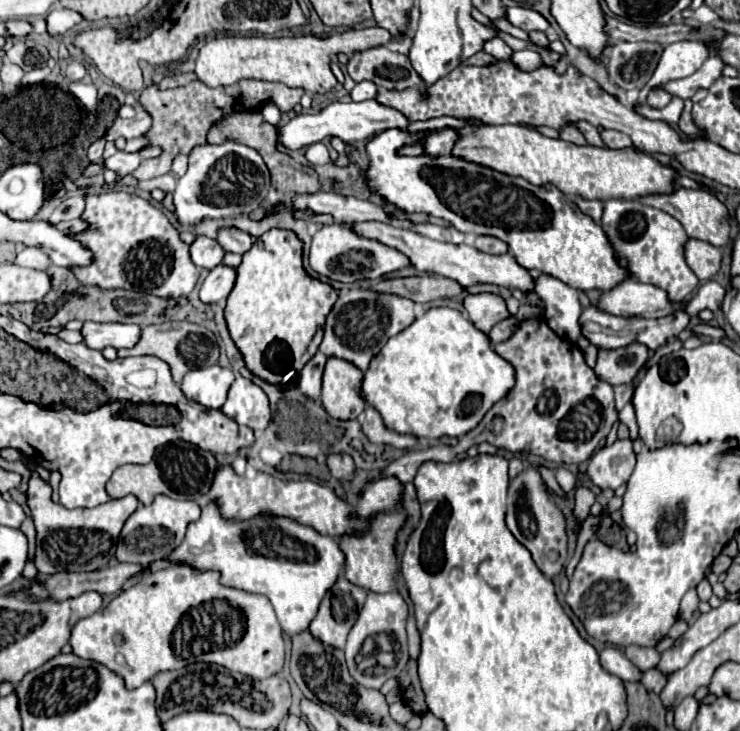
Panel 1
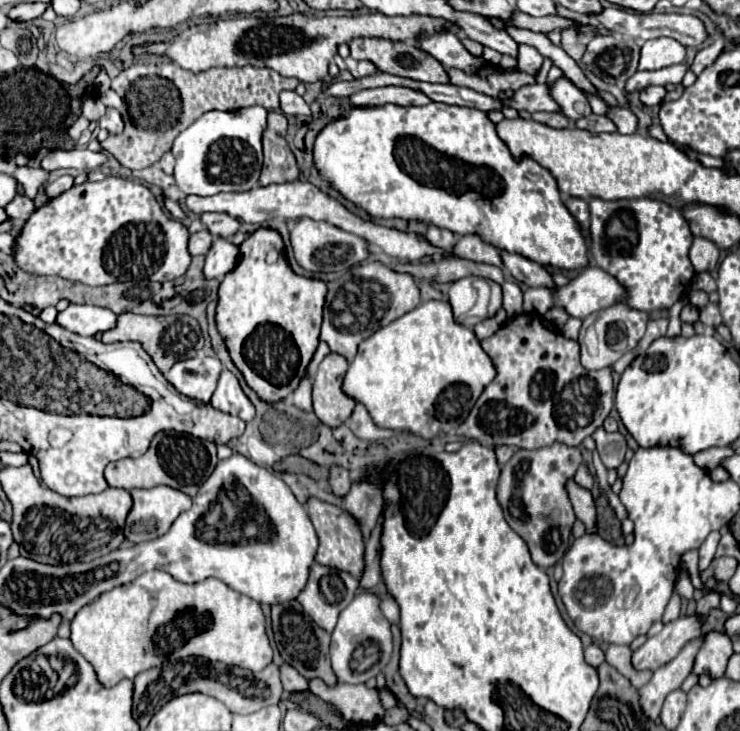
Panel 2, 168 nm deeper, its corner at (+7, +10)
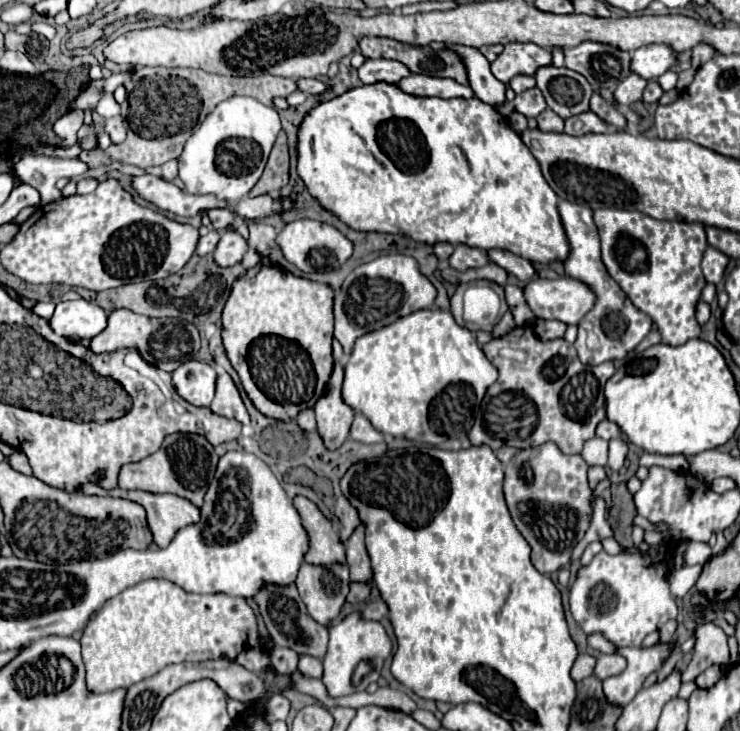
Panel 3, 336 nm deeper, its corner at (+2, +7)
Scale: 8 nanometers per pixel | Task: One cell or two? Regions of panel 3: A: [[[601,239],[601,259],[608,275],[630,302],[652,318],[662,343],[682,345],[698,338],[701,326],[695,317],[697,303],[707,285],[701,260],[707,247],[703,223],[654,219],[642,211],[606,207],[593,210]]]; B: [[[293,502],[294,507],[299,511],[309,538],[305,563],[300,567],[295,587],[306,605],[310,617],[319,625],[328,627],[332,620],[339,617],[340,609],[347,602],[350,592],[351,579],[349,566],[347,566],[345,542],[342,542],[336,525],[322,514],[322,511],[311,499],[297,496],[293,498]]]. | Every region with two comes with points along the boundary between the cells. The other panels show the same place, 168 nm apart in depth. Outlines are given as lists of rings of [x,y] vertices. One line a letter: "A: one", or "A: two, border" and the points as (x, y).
A: one
B: two, border (305, 563), (310, 562), (321, 566), (335, 563), (346, 564)

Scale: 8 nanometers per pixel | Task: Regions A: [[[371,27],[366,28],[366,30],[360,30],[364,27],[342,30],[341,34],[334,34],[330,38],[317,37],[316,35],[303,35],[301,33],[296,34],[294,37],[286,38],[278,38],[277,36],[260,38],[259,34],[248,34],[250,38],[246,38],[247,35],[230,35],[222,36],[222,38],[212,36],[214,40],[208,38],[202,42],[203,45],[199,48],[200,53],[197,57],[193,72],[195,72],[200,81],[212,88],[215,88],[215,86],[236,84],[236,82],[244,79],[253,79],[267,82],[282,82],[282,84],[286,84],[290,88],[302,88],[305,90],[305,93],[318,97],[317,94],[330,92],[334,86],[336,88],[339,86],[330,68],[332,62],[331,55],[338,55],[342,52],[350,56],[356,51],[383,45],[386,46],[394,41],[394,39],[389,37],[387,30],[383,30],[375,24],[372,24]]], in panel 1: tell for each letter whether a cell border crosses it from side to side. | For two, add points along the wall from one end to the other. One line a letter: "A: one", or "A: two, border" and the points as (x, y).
A: one

